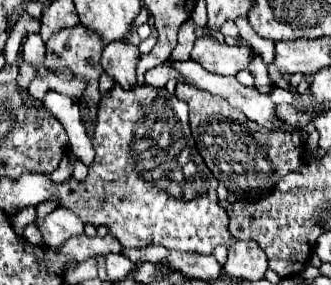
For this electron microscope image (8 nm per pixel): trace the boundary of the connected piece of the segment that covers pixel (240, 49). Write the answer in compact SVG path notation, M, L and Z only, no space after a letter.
M210 35L196 39L190 57L200 61L208 71L214 71L218 75L232 75L232 77L238 71L248 69L250 63L254 61L254 53L248 45L230 47L226 43L212 39Z

